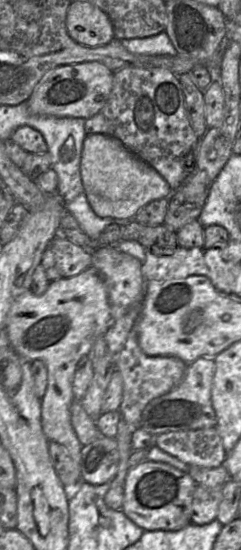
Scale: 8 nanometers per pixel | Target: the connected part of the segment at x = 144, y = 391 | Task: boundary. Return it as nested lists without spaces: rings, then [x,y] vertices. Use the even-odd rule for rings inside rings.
[[[135,325],[117,356],[117,370],[123,379],[123,397],[118,410],[121,418],[130,425],[140,426],[147,404],[173,390],[183,380],[187,368],[188,363],[175,356],[146,355],[139,346]]]

